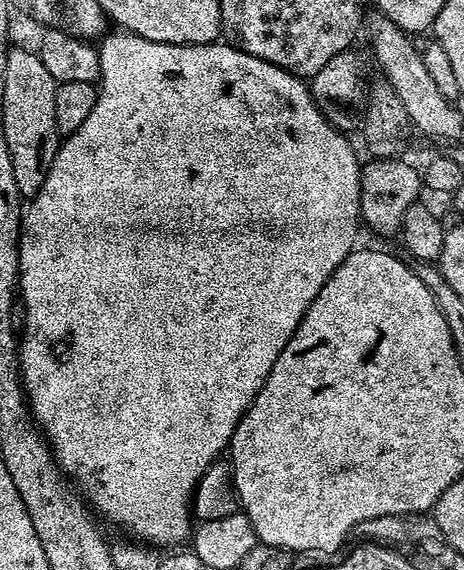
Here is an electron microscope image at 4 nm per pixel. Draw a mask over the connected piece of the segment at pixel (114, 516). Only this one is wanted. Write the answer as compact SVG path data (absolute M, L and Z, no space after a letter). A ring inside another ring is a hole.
M116 29L116 30L113 30L113 31L112 31L112 32L111 32L111 33L108 33L108 34L105 34L105 35L104 35L104 36L103 36L103 38L101 38L101 39L100 39L100 40L99 40L99 43L98 43L98 50L99 50L99 53L100 53L100 77L99 77L99 80L98 80L98 94L97 94L97 96L96 96L96 100L95 100L95 101L94 101L94 109L90 109L90 117L86 117L86 121L82 121L82 125L78 125L78 129L74 129L74 133L70 133L70 134L69 134L69 135L67 135L67 137L66 137L66 138L65 138L65 139L64 139L64 140L63 140L63 142L61 142L61 144L60 144L60 147L59 147L59 149L57 149L57 150L56 150L56 156L55 156L55 157L54 157L54 165L50 165L50 173L46 173L46 181L42 181L42 189L38 189L38 193L37 193L37 194L36 194L36 195L33 195L33 196L31 196L31 199L30 199L30 202L29 202L29 203L32 203L32 204L30 204L30 205L29 205L29 207L28 207L28 204L27 204L27 207L26 207L26 210L25 210L25 211L24 211L24 212L23 212L23 215L22 215L22 218L21 218L21 221L20 221L20 278L19 278L19 280L18 280L18 295L19 295L19 298L20 298L20 299L21 299L21 300L22 300L22 299L23 299L23 298L24 298L24 331L23 331L23 327L22 327L22 334L21 334L21 335L20 335L20 336L19 336L19 339L18 339L18 358L19 358L19 360L20 360L20 382L21 382L21 383L23 383L23 385L24 385L24 396L25 396L25 398L27 398L27 399L28 399L28 410L29 410L29 411L31 411L31 413L32 413L32 417L33 417L33 419L35 419L35 421L36 421L36 426L37 426L37 427L39 427L39 428L40 428L40 430L41 430L41 431L43 431L43 432L44 432L44 437L45 437L45 439L47 439L47 440L48 440L48 445L49 445L49 447L51 447L51 448L52 448L52 456L53 456L53 457L55 457L55 458L56 458L56 464L57 464L57 465L58 465L58 466L60 466L60 470L61 470L61 472L63 472L63 474L64 474L64 475L65 475L65 476L67 476L67 478L68 478L68 479L69 479L69 480L71 480L71 482L72 482L72 483L73 483L73 484L75 484L75 486L76 486L76 487L77 487L77 488L78 488L78 491L79 491L79 494L80 494L80 495L81 495L81 496L83 496L83 498L84 498L84 499L85 499L85 500L86 500L86 503L87 503L87 506L88 506L88 507L89 507L89 508L91 508L91 510L92 510L92 511L93 511L93 512L95 512L95 514L96 514L96 515L97 515L97 516L100 516L100 515L102 515L102 516L104 516L104 517L106 517L106 518L108 518L108 519L109 519L109 521L110 521L110 522L112 522L112 523L113 523L113 525L114 525L114 526L116 526L116 527L121 527L121 529L122 529L122 530L124 530L124 531L129 531L129 533L130 533L130 534L132 534L132 535L133 535L133 536L131 536L131 538L132 538L132 539L133 539L133 540L136 540L136 541L139 541L139 542L140 542L140 543L141 543L141 544L144 544L144 545L151 545L151 546L152 546L152 547L153 547L153 548L156 548L156 549L163 549L163 548L162 548L162 547L168 547L168 548L164 548L164 549L172 549L172 548L175 548L175 547L176 547L176 546L177 546L177 545L180 545L180 544L176 544L176 545L175 545L175 543L180 543L180 542L182 542L182 541L183 541L183 539L184 539L184 542L185 542L185 540L187 540L187 539L188 539L188 538L189 538L189 535L190 535L190 532L191 532L191 531L192 531L192 530L193 530L193 527L194 527L194 516L193 516L193 513L192 513L192 495L193 495L193 494L194 494L194 493L195 493L195 492L196 492L196 486L197 486L197 485L198 485L198 481L199 481L199 480L200 480L200 478L201 478L201 477L202 477L202 473L206 473L206 469L207 469L207 468L208 468L208 463L207 463L207 462L204 462L204 461L202 461L202 462L201 462L201 463L200 463L200 459L199 459L199 457L198 457L198 456L196 456L196 455L191 455L191 453L190 453L190 452L188 452L188 451L184 451L184 450L186 450L186 449L187 449L187 447L188 447L188 439L192 439L192 447L193 447L193 449L194 449L194 450L196 450L196 451L220 451L220 452L216 452L216 453L224 453L224 452L227 452L227 451L228 451L228 450L229 450L229 447L230 447L230 444L231 444L231 442L232 442L232 434L233 434L233 433L234 433L234 429L235 429L235 428L236 428L236 426L237 426L237 425L238 425L238 421L242 421L242 417L243 417L243 416L244 416L244 414L245 414L245 413L246 413L246 412L248 412L248 406L250 406L250 404L252 404L252 402L253 402L253 401L254 401L254 397L258 397L258 393L259 393L259 392L260 392L260 390L261 390L261 389L262 389L262 385L263 385L263 384L264 384L264 383L265 383L265 382L266 382L266 381L267 381L267 380L268 380L268 378L269 378L269 377L270 377L270 373L271 373L271 372L272 372L272 370L273 370L273 369L274 369L274 361L278 361L278 353L282 353L282 349L286 349L286 345L287 345L287 344L288 344L288 342L289 342L289 341L290 341L290 337L294 337L294 329L298 329L298 325L299 325L299 324L300 324L300 322L301 322L301 321L302 321L302 317L303 317L303 316L304 316L304 314L305 314L305 313L306 313L306 309L310 309L310 301L314 301L314 297L318 297L318 289L322 289L322 285L326 285L326 281L330 281L330 277L331 277L331 276L332 276L332 274L333 274L333 273L334 273L334 269L338 269L338 265L342 265L342 261L346 261L346 257L347 257L347 256L348 256L348 254L349 254L349 253L351 253L351 251L353 251L353 249L354 249L354 248L355 248L355 247L356 247L356 246L357 246L357 243L356 243L356 230L358 230L358 229L359 229L359 230L361 230L361 227L362 227L362 220L361 220L361 217L360 217L360 168L361 168L361 166L362 166L362 159L359 159L359 157L358 157L358 156L356 156L356 151L355 151L355 149L354 149L354 148L352 148L352 143L351 143L351 141L350 141L350 140L348 140L348 139L351 139L351 138L349 138L349 136L348 136L348 135L347 135L347 134L345 134L345 132L342 132L342 131L337 131L337 130L336 130L336 128L334 128L334 127L332 127L332 126L330 126L330 125L329 125L329 124L328 124L328 122L327 122L327 121L326 121L326 117L325 117L325 116L324 116L324 115L323 115L323 113L321 113L321 111L320 111L320 110L319 110L319 109L318 109L318 105L317 105L317 104L316 104L316 102L315 102L315 101L314 101L314 100L313 100L313 99L312 99L312 92L311 92L311 90L310 90L310 87L309 87L309 84L308 84L308 83L307 83L307 82L305 82L305 80L304 80L304 79L303 79L303 78L301 78L301 76L298 76L298 75L291 75L291 73L289 73L289 71L284 71L284 70L282 70L282 68L280 68L280 67L275 67L275 66L274 66L274 65L270 65L270 64L269 64L269 63L267 63L267 62L266 62L266 61L262 61L262 60L261 60L261 59L259 59L259 58L258 58L258 57L254 57L254 56L253 56L253 55L248 55L248 54L247 54L247 53L245 53L245 51L240 51L240 50L238 50L238 49L237 49L237 48L236 48L236 47L234 47L234 46L232 46L232 44L231 44L231 43L229 43L229 42L227 42L227 41L217 41L217 42L214 42L214 43L159 43L159 42L158 42L158 41L146 41L146 40L145 40L145 39L143 39L143 38L142 38L142 37L138 37L138 36L137 36L137 35L134 35L134 34L131 34L131 33L129 33L129 32L127 32L127 31L125 31L125 30L123 30L123 29ZM96 483L108 483L108 484L106 484L106 485L105 485L105 487L104 487L104 492L100 492L100 491L95 491L95 487L96 487Z

